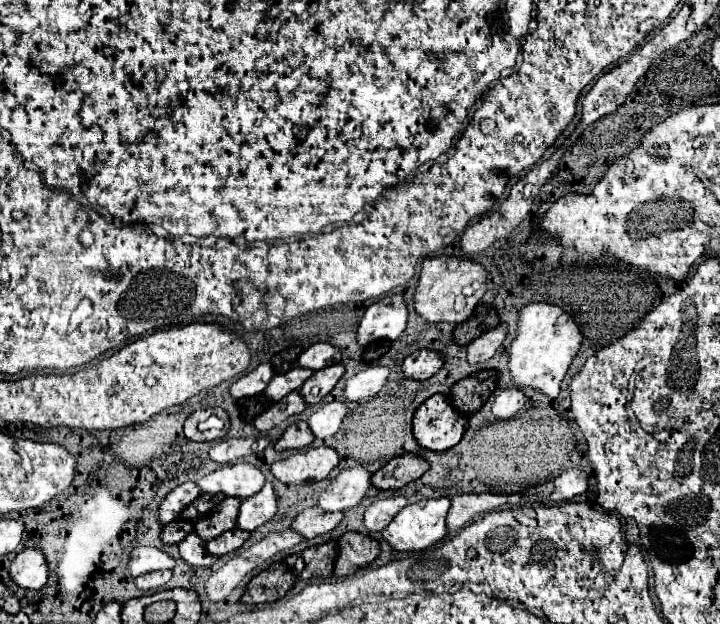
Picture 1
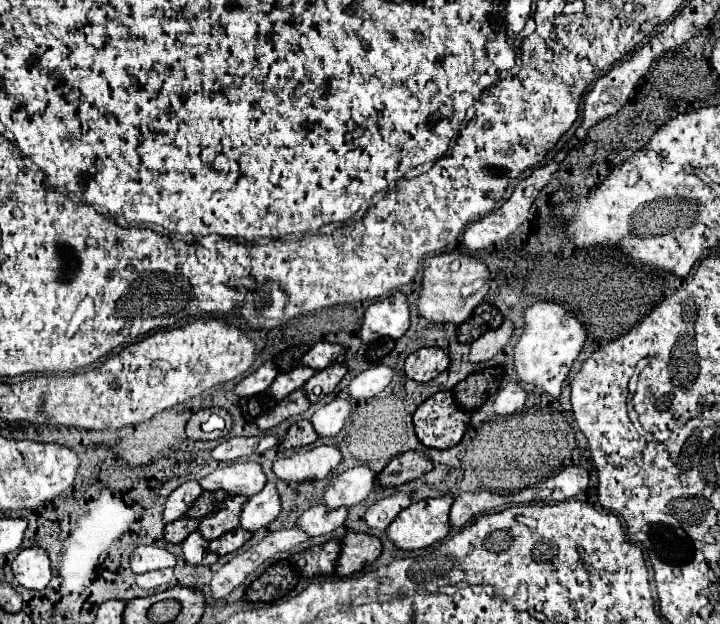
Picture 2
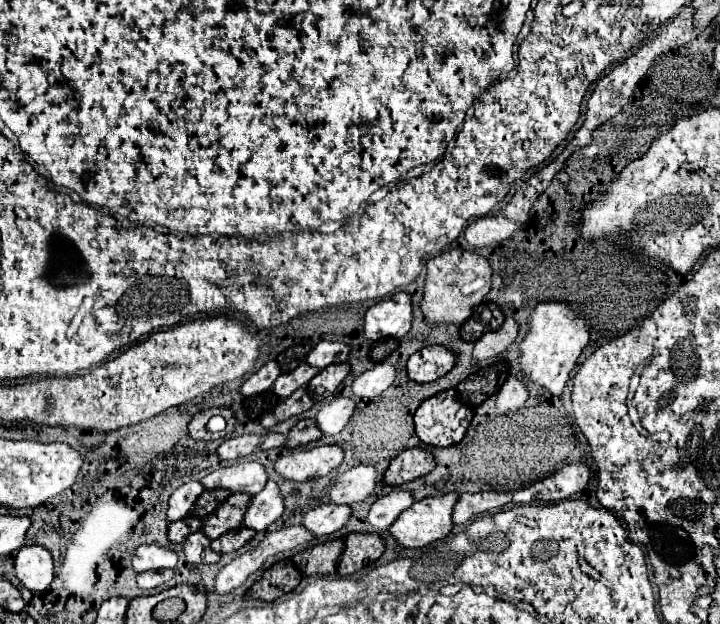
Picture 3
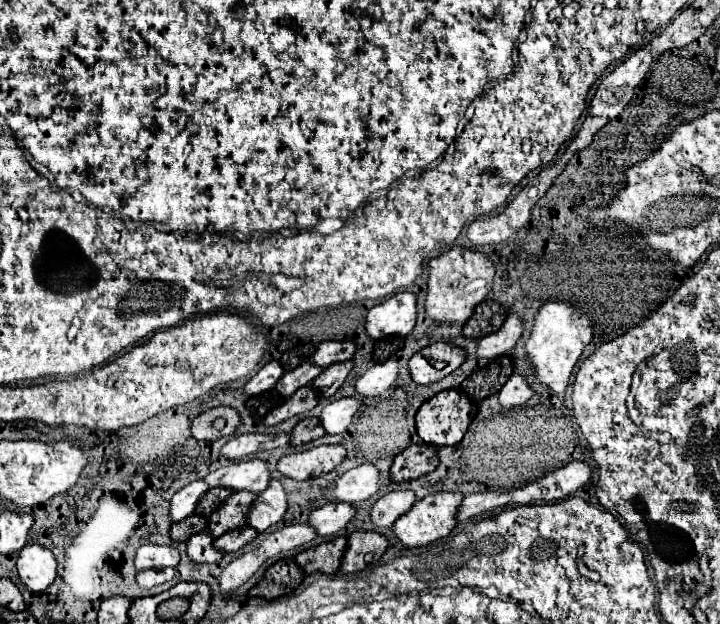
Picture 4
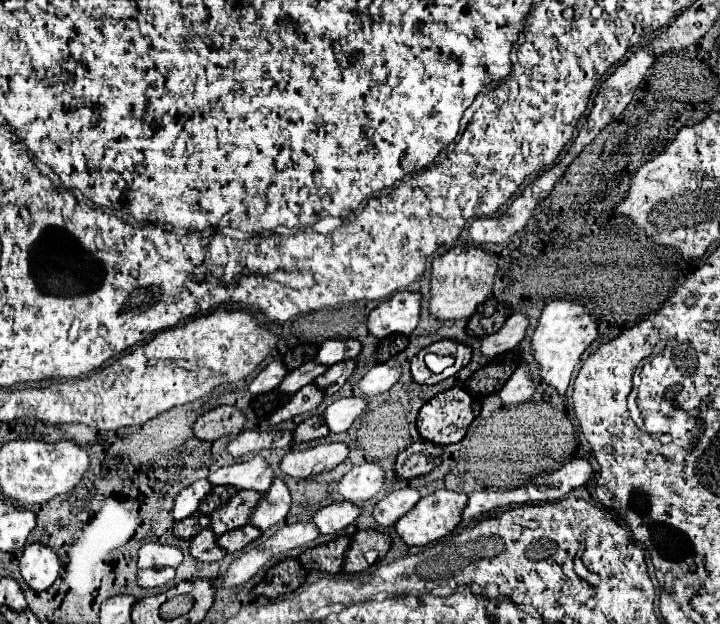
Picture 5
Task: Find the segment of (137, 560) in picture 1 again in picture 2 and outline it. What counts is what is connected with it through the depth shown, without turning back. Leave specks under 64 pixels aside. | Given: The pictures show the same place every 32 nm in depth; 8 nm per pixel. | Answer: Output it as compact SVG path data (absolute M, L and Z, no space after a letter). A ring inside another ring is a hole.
M138 546L130 560L130 568L134 574L144 574L144 572L164 570L164 568L174 568L174 566L176 566L174 554L156 546Z

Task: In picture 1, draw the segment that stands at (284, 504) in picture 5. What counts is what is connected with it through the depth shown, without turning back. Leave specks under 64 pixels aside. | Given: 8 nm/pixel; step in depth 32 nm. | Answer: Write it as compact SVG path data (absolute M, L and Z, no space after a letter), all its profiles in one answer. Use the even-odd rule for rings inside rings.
M266 482L264 488L256 492L256 496L248 496L240 502L236 528L252 532L254 528L268 522L274 514L276 514L276 496L272 484Z

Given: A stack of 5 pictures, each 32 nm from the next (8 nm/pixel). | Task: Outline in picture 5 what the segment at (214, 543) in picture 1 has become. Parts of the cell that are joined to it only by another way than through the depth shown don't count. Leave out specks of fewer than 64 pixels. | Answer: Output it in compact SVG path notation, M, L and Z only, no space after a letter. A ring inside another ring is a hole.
M246 524L244 528L236 528L232 532L226 532L224 536L218 538L220 548L224 548L226 552L238 552L242 550L246 544L250 544L252 540L256 540L262 532L258 528L254 528L252 524Z

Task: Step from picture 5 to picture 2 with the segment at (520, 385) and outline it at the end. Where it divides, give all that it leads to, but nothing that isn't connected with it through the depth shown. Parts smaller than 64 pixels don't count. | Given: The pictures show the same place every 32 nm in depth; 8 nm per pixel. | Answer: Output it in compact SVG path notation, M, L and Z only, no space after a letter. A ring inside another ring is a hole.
M508 382L496 396L494 412L498 416L510 416L516 410L520 410L526 402L526 392L518 382Z

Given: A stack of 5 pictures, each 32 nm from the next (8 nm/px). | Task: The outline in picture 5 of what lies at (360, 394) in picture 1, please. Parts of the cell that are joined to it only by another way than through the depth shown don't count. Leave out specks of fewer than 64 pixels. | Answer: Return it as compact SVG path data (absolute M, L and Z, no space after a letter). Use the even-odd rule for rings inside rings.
M390 358L388 362L374 364L364 378L358 382L358 390L364 396L378 396L386 390L390 390L400 378L400 362L396 358Z

